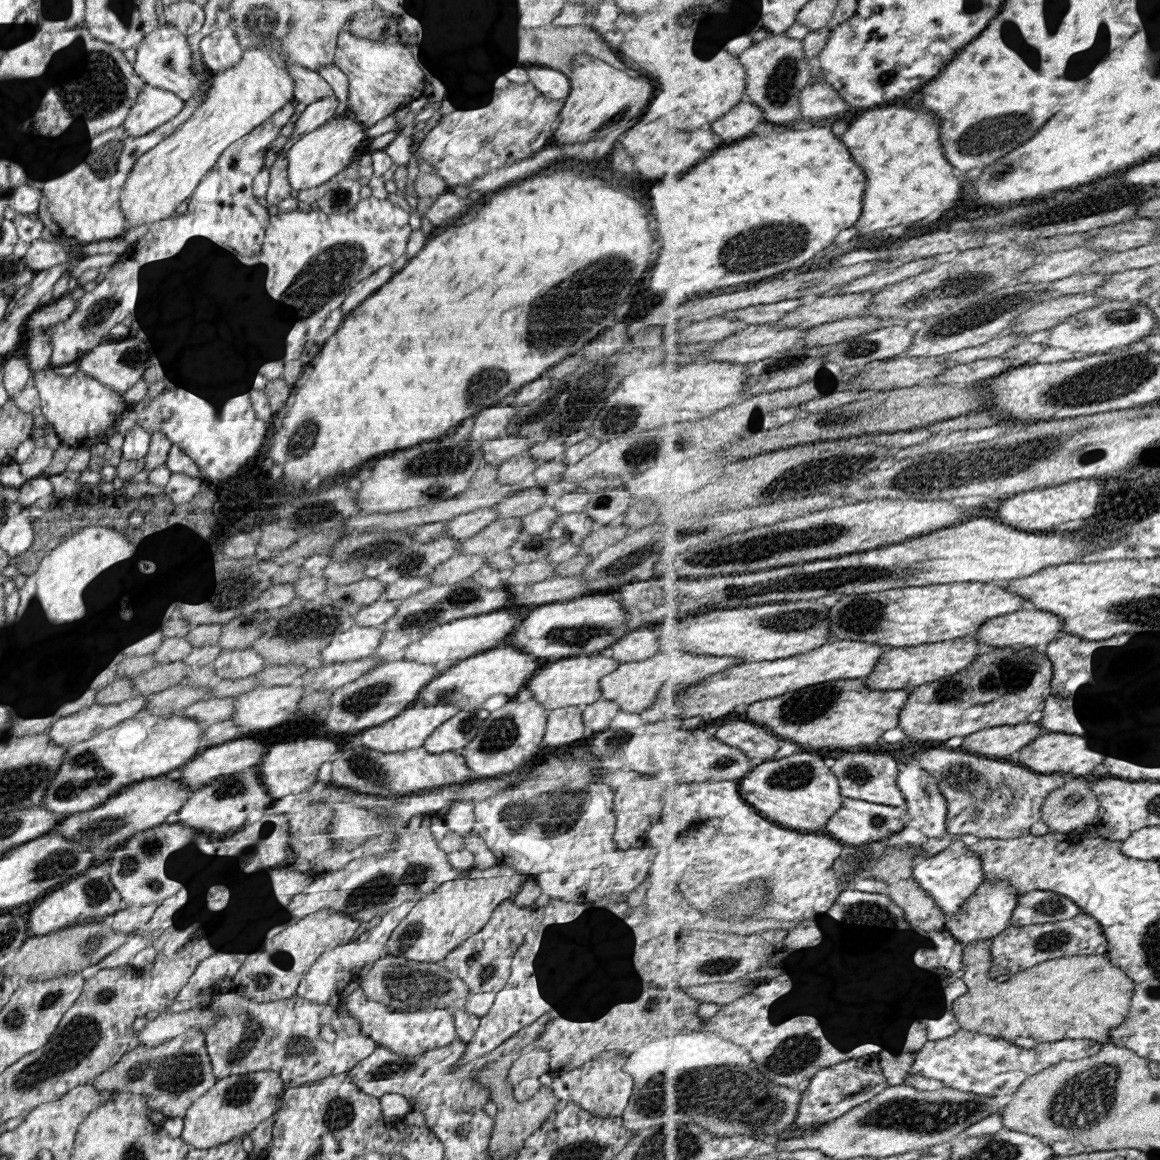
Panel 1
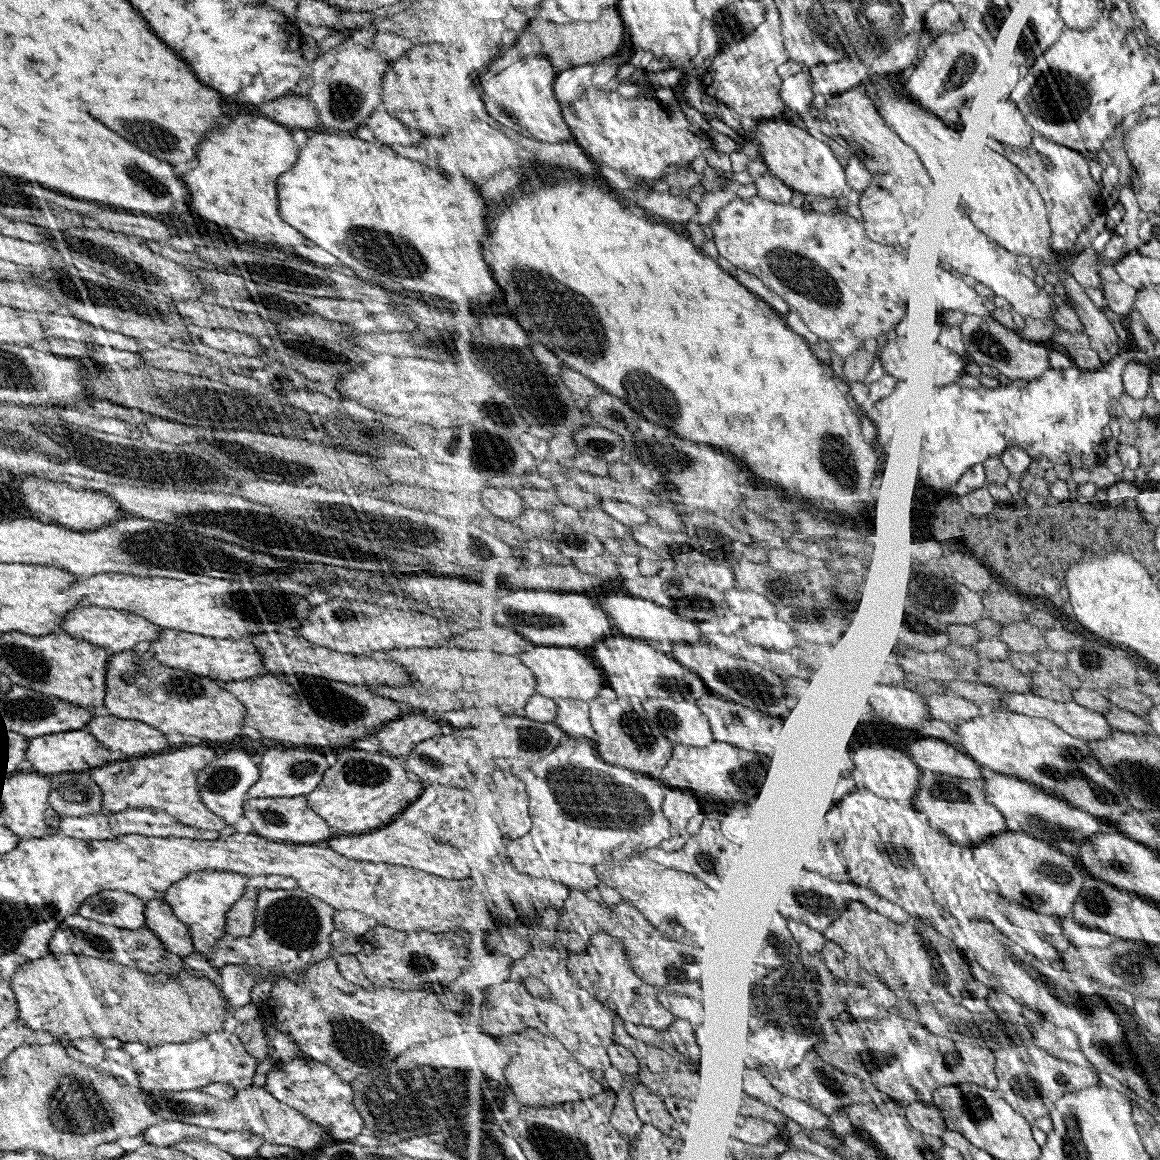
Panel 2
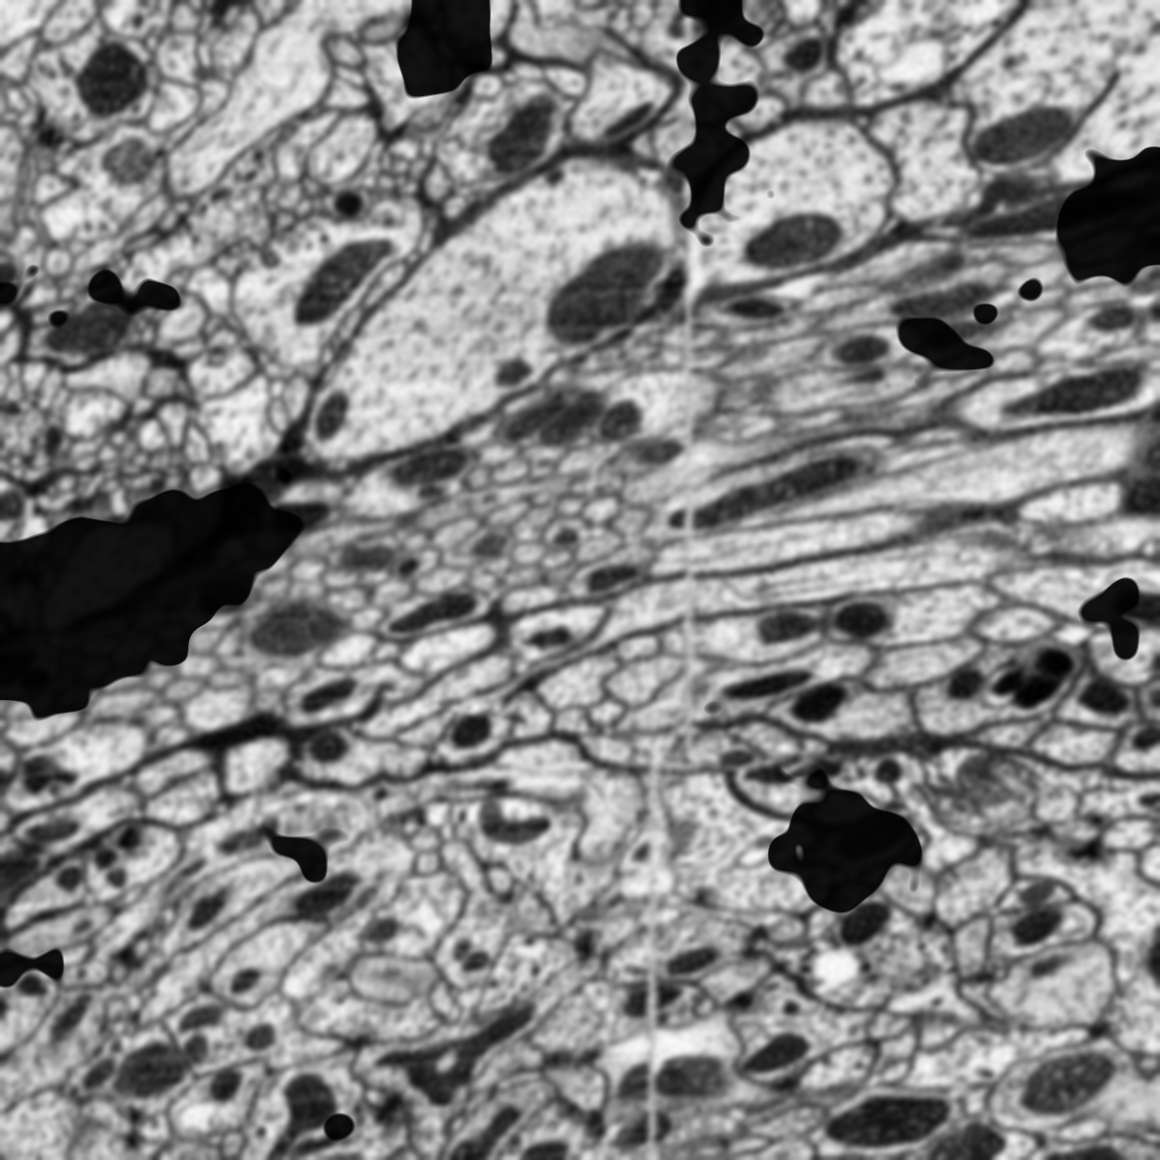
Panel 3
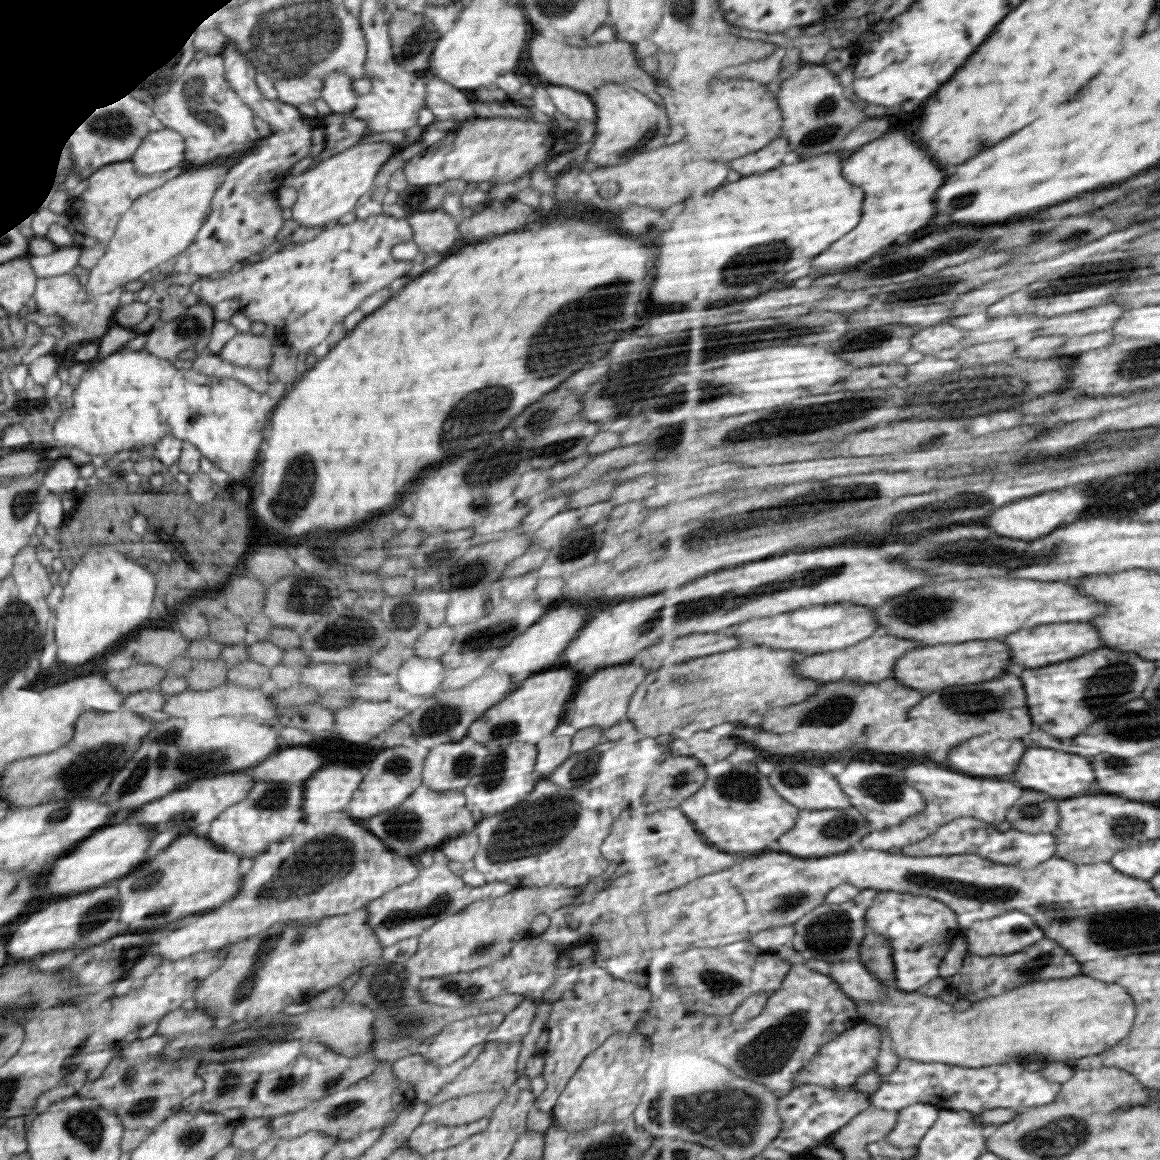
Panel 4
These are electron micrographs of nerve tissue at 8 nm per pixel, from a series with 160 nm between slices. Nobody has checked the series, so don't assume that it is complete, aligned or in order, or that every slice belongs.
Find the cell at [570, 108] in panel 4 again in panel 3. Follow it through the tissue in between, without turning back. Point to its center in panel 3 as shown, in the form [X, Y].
[568, 82]

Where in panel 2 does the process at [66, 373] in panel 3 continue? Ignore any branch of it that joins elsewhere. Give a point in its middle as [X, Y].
[988, 342]

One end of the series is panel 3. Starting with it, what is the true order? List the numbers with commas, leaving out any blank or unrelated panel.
3, 1, 2, 4

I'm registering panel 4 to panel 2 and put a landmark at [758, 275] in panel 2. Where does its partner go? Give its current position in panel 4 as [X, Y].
[376, 286]

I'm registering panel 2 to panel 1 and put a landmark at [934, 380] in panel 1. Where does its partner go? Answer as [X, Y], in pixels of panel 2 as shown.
[191, 376]

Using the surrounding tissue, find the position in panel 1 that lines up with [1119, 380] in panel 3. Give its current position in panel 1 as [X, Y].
[1101, 377]

